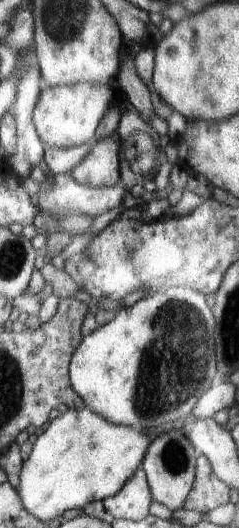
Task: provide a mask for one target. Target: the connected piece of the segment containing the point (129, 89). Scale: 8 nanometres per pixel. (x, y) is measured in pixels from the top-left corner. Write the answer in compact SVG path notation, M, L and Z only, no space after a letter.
M127 57L127 59L121 60L121 69L115 77L114 85L121 87L138 114L146 120L151 115L155 115L155 110L148 86L139 79L135 67L133 59Z

